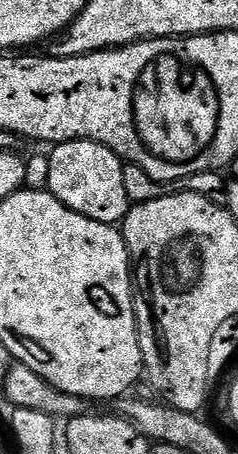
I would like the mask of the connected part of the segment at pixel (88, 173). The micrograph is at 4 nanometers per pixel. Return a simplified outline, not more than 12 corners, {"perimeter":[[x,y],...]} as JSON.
{"perimeter":[[90,139],[48,152],[48,190],[91,221],[130,209],[126,164]]}

